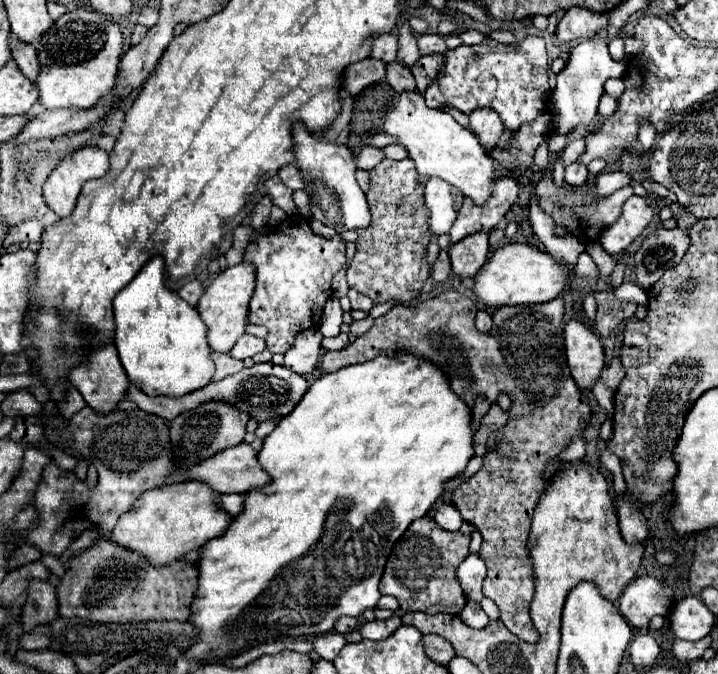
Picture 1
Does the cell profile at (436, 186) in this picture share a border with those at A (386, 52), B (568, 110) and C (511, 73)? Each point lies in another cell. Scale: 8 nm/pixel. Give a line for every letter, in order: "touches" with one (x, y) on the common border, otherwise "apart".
A: apart
B: apart
C: apart

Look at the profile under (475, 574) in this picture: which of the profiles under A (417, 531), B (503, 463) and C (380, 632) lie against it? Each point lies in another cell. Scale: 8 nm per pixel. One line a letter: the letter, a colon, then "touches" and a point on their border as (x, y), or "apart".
A: touches (459, 581)
B: touches (485, 574)
C: apart

